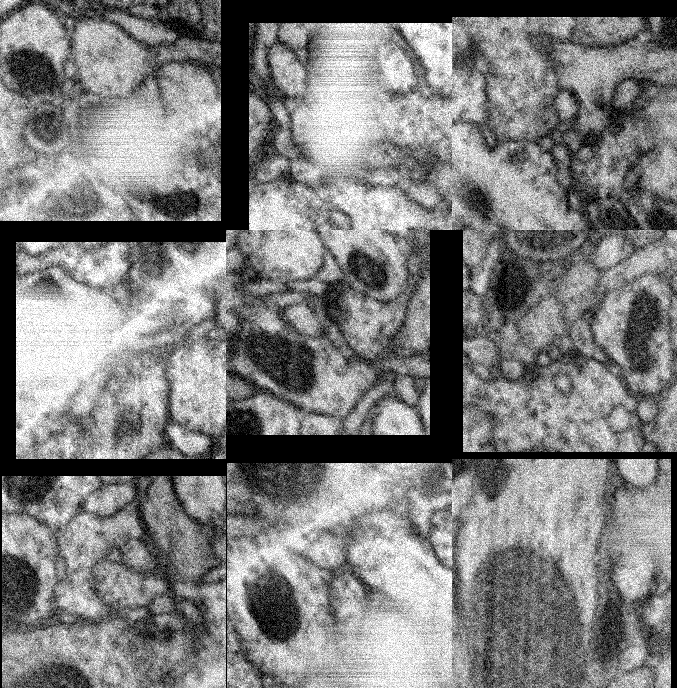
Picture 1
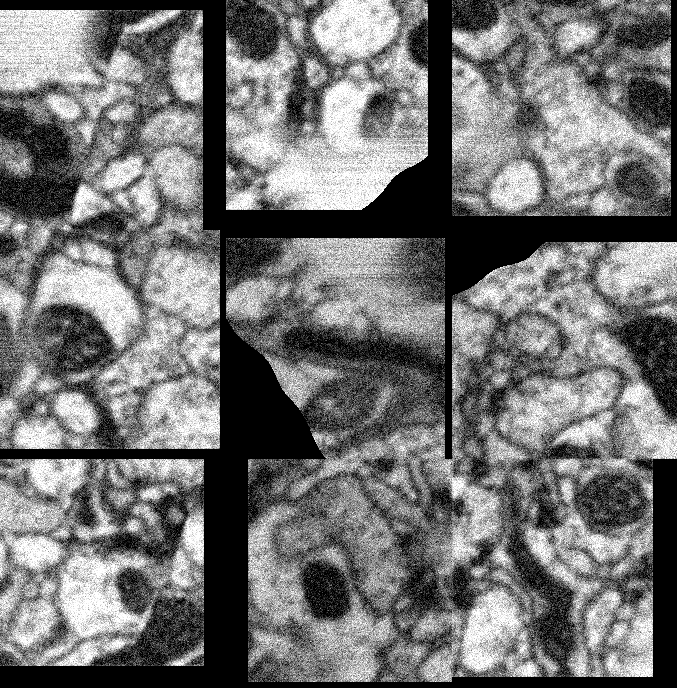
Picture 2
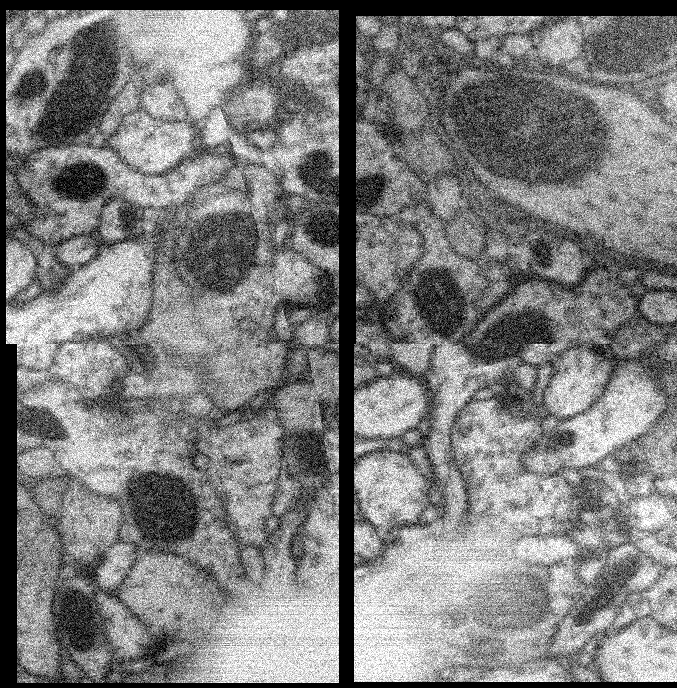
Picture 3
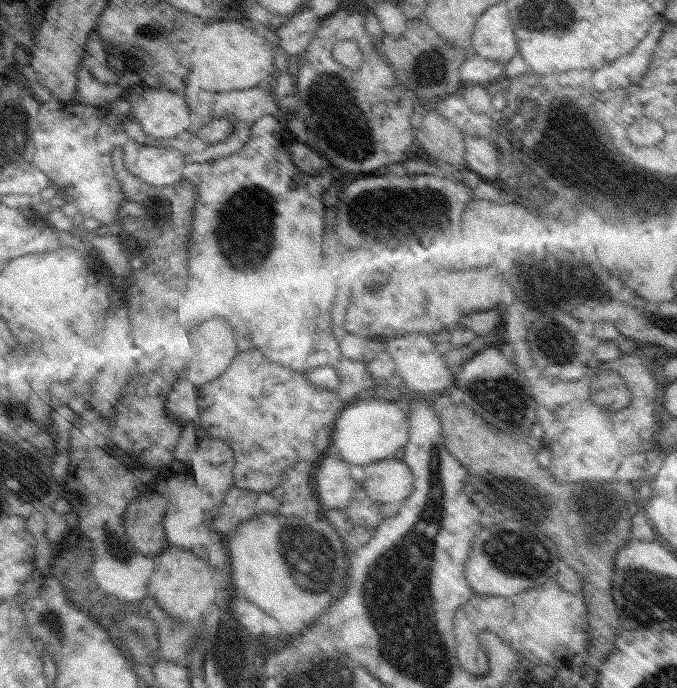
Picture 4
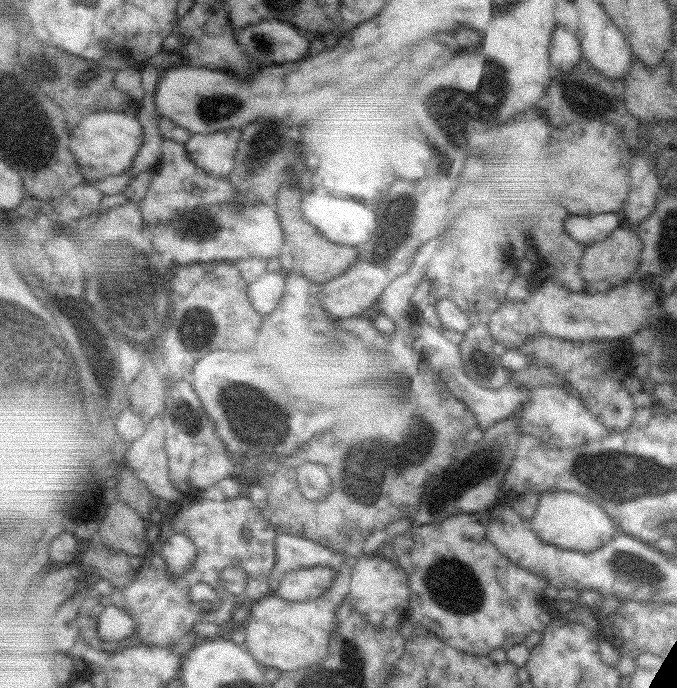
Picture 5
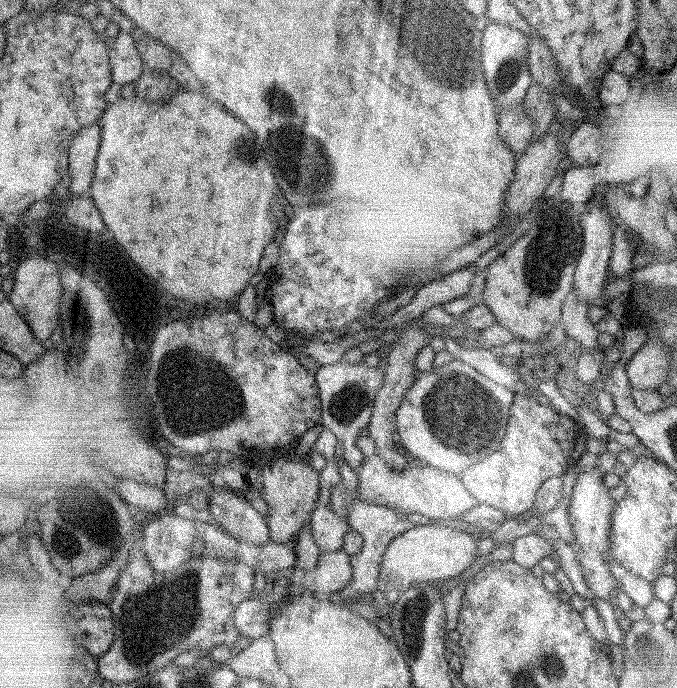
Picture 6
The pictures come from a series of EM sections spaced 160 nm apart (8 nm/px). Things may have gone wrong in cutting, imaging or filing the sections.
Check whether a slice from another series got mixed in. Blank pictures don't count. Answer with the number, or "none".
6

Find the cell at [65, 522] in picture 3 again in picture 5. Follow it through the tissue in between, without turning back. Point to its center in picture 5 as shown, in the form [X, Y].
[602, 266]

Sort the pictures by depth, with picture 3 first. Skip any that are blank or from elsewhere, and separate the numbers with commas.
3, 1, 5, 2, 4

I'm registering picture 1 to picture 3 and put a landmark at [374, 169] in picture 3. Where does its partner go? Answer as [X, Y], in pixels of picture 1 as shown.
[635, 320]

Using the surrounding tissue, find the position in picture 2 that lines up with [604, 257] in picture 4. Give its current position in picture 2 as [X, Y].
[415, 305]

